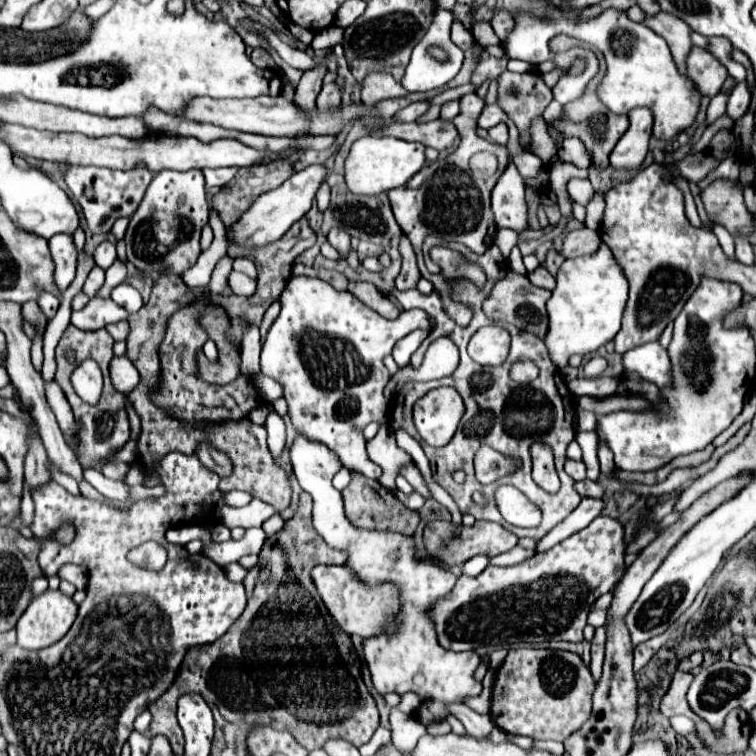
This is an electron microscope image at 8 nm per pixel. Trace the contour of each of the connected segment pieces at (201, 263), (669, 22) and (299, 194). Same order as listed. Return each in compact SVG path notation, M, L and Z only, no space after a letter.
M211 205L209 210L209 225L214 234L211 247L201 253L201 257L197 259L197 263L195 263L191 269L187 269L185 275L181 275L183 281L185 281L185 285L189 285L189 287L205 287L205 285L209 285L215 263L217 263L217 261L225 255L225 251L227 251L226 228L218 213Z
M661 11L653 17L647 17L645 25L651 27L657 35L661 35L669 43L669 49L671 49L671 55L675 59L679 73L687 75L685 61L693 49L693 43L691 43L693 31L689 29L689 25L685 25L685 21L681 21L679 17L671 15L671 13L665 13L665 11Z
M309 165L301 171L297 171L293 177L289 177L289 181L285 181L277 189L257 197L257 201L249 207L249 211L243 213L241 221L237 225L233 225L233 229L227 231L229 241L237 241L241 245L267 245L267 243L277 241L281 235L285 235L285 231L295 221L299 221L311 209L313 199L319 191L321 183L325 181L325 175L327 175L325 165Z

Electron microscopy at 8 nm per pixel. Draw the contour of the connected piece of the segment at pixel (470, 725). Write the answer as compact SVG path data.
M451 705L449 711L451 711L451 715L455 715L455 717L465 725L465 729L467 729L469 735L483 737L483 735L491 733L491 729L495 727L489 715L475 713L475 711L469 709L467 705Z

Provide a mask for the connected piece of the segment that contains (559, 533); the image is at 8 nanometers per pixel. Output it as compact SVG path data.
M583 497L581 503L577 505L577 509L563 521L559 523L551 533L547 533L539 545L537 545L537 551L543 551L543 549L551 549L553 545L557 545L561 539L567 539L569 535L573 535L575 531L581 531L585 529L595 517L601 515L601 511L605 509L605 503L603 499L593 499L593 497Z

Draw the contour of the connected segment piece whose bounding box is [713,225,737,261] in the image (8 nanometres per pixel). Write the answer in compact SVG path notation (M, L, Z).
M713 227L713 233L715 233L715 237L719 239L719 245L721 245L721 249L723 249L723 253L731 259L731 261L737 261L735 259L735 241L733 241L733 237L729 237L729 233L725 233L725 229L721 229L721 227Z

